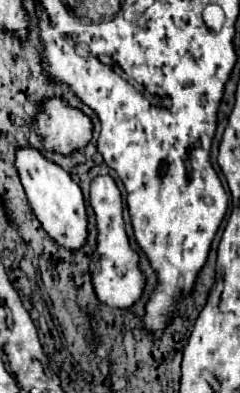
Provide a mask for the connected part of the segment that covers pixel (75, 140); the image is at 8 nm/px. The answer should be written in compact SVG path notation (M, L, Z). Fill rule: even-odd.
M49 99L47 103L43 103L35 123L49 151L69 155L91 141L91 119L83 111L69 107L61 99Z

